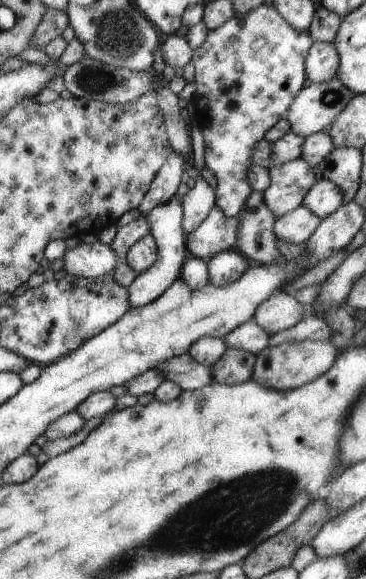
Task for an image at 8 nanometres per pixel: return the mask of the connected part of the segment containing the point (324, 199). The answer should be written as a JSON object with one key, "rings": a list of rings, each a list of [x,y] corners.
{"rings":[[[322,178],[307,191],[302,205],[324,219],[344,203],[343,193],[334,182]]]}

